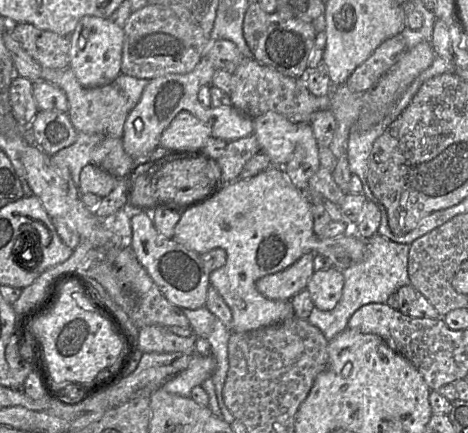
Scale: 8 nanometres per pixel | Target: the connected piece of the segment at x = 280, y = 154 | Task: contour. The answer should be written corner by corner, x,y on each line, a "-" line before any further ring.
267,112
253,118
253,126
261,152
270,158
273,166
283,167
295,149
297,124
281,114

